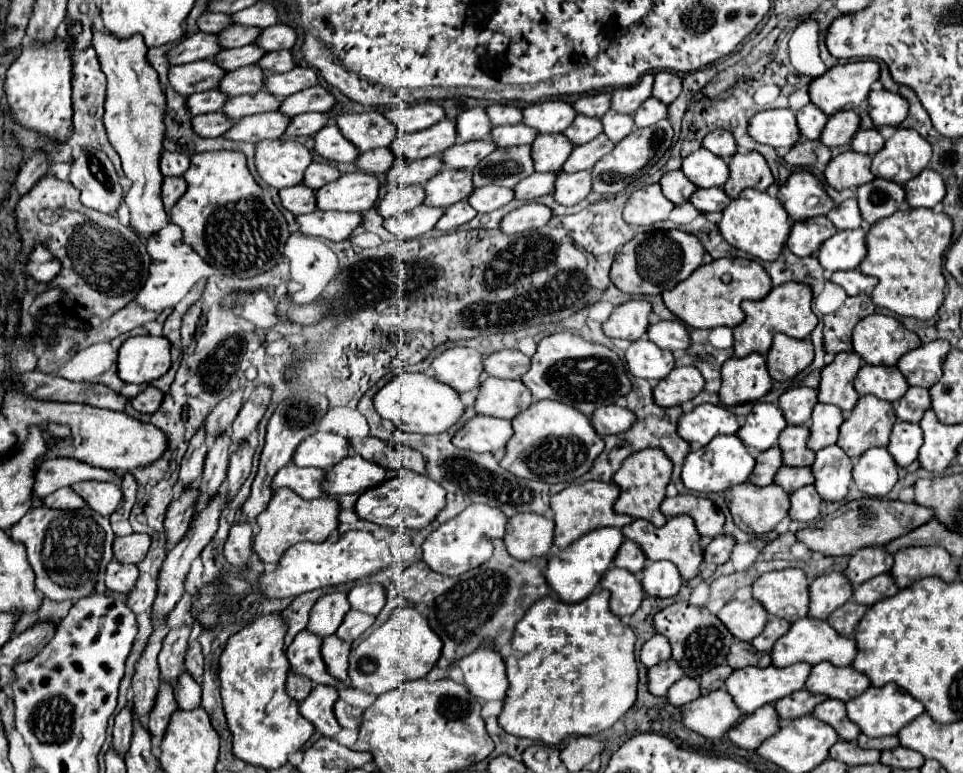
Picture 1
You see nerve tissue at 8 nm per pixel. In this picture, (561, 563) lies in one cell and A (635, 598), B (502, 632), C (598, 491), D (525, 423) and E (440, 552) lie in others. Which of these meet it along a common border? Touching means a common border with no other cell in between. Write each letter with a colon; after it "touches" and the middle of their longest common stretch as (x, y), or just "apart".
A: touches (603, 575)
B: touches (546, 578)
C: touches (590, 532)
D: apart
E: apart

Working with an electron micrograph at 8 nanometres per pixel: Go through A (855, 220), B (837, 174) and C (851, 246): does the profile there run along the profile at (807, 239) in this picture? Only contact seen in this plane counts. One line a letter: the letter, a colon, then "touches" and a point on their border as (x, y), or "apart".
A: touches (832, 222)
B: apart
C: touches (824, 241)

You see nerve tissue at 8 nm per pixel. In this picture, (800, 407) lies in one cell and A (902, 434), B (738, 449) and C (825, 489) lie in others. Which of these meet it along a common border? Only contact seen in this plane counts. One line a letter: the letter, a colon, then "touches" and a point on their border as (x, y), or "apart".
A: apart
B: apart
C: apart

